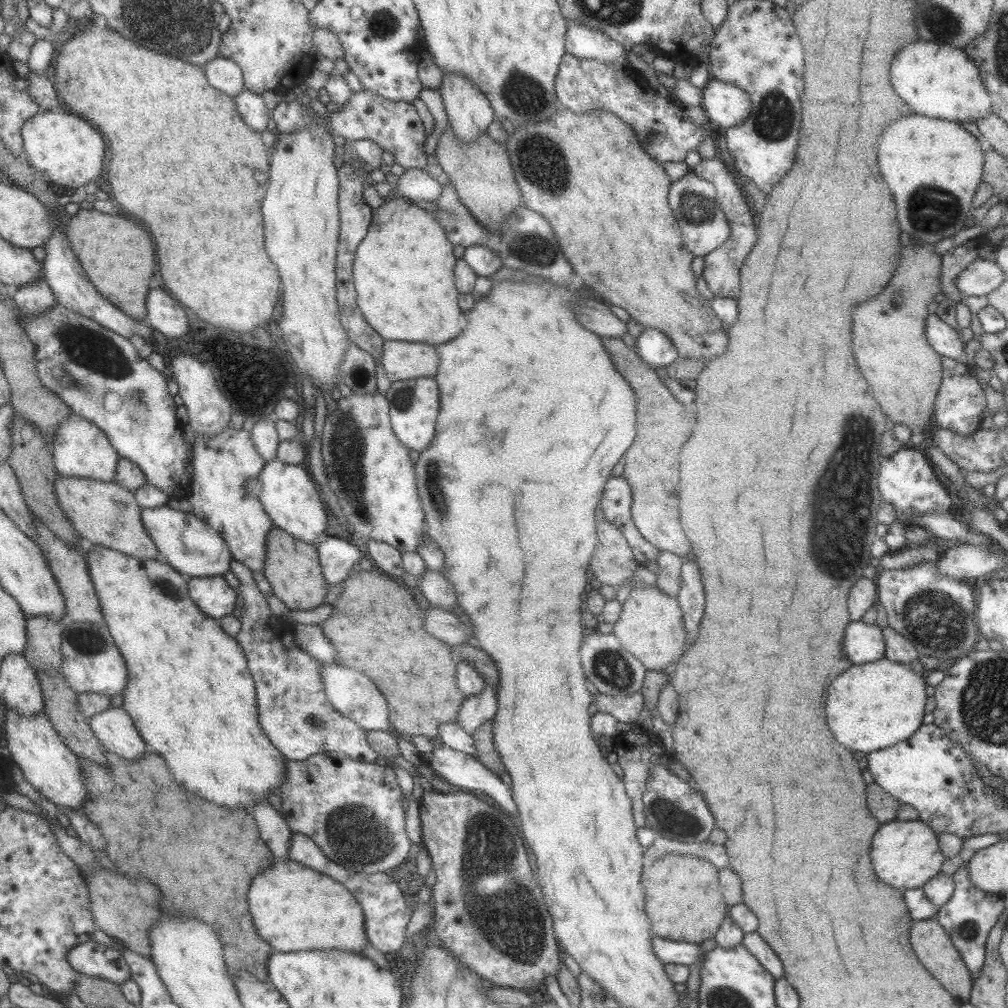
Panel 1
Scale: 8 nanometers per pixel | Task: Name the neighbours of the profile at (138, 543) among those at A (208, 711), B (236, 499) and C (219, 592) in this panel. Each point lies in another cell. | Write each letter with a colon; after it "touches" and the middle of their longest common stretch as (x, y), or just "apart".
A: touches (125, 553)
B: apart
C: apart

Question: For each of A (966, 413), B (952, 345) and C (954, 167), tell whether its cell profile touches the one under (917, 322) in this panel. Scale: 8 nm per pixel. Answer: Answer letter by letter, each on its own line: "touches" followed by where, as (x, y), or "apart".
A: touches (936, 393)
B: touches (927, 341)
C: touches (927, 243)

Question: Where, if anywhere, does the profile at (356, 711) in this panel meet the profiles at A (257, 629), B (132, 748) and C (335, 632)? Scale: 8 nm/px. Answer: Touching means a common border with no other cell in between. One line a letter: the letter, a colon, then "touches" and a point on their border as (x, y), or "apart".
A: touches (330, 702)
B: apart
C: touches (374, 685)

